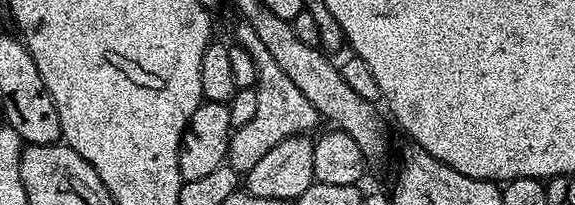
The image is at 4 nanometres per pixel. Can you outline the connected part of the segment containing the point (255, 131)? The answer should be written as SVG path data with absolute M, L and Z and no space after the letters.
M238 22L234 28L233 43L239 48L248 50L248 54L252 54L252 62L256 62L258 67L256 115L244 126L234 128L230 138L228 163L240 174L245 174L252 170L252 166L256 166L256 162L260 162L260 158L264 158L264 154L268 154L268 150L272 150L272 146L284 142L284 138L313 133L313 128L320 123L320 117L312 103L301 94L299 87L276 66L271 51L260 42L252 26Z

